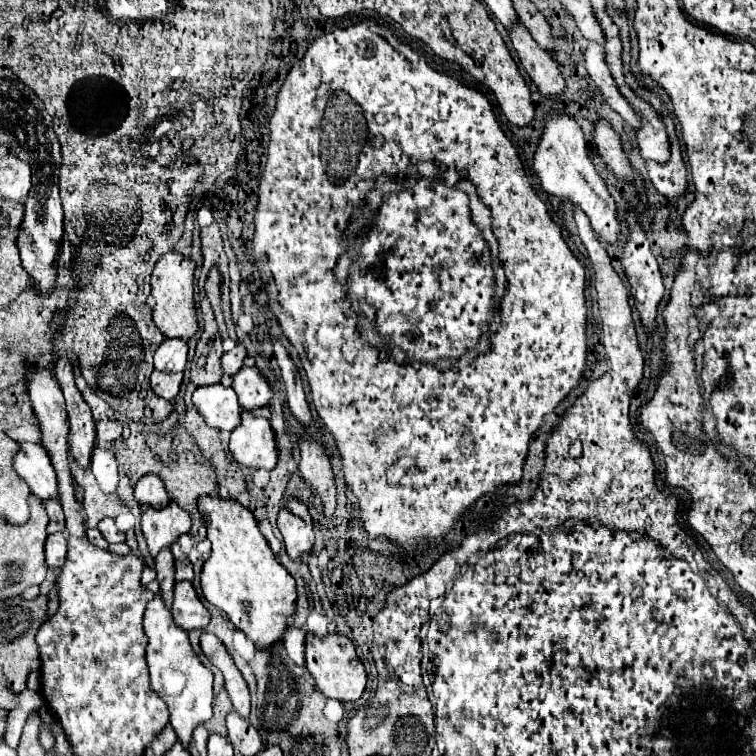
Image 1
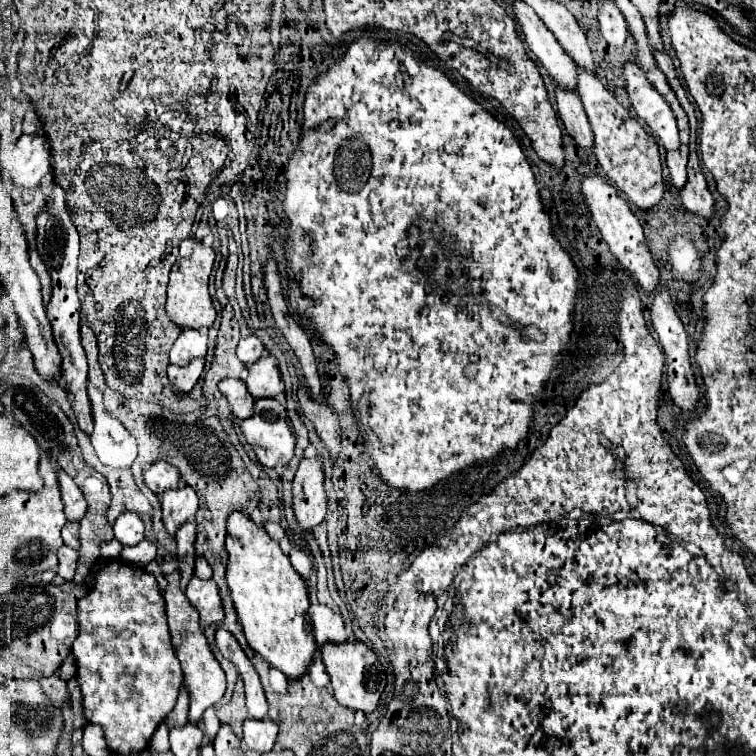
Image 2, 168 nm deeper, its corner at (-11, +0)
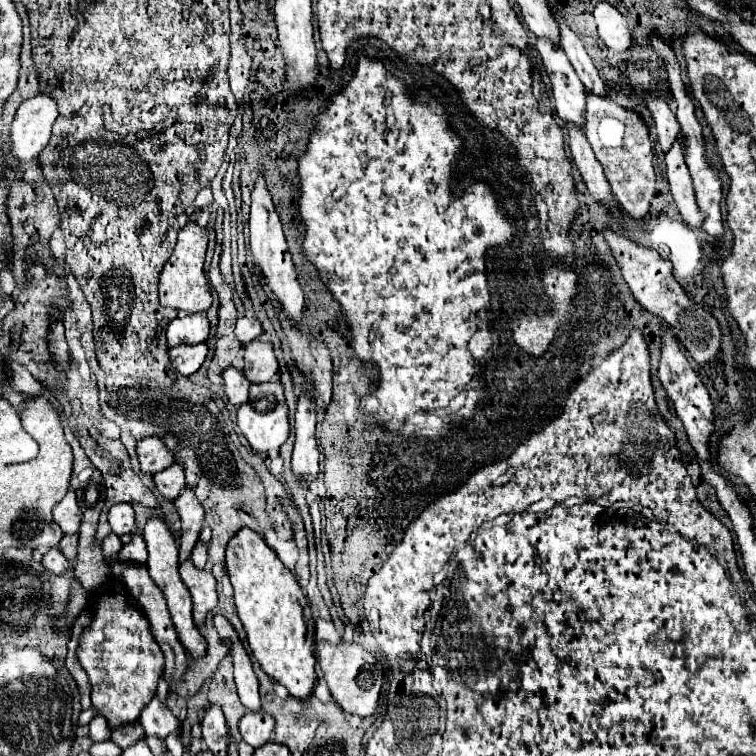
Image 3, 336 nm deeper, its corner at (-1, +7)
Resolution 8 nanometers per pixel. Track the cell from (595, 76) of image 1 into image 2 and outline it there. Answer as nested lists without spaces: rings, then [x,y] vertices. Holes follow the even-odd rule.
[[[633,61],[625,63],[623,75],[627,79],[627,91],[635,113],[649,125],[651,133],[667,151],[679,149],[679,129],[669,103],[657,93],[657,89]]]

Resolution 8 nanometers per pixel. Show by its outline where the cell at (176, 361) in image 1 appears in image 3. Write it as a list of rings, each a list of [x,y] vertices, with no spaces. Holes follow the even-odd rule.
[[[203,314],[177,316],[167,328],[167,346],[179,344],[199,344],[205,342],[209,334],[209,320]]]

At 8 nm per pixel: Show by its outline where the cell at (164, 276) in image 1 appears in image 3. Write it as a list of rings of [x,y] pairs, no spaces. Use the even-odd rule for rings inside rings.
[[[187,222],[179,230],[175,250],[161,270],[161,278],[159,278],[159,304],[161,306],[175,308],[185,314],[205,312],[211,306],[213,298],[207,286],[207,278],[203,274],[205,250],[207,250],[207,228],[201,228],[195,222]]]

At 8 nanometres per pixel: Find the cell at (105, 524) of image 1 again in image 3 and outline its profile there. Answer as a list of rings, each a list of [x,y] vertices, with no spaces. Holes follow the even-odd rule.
[[[117,504],[109,510],[109,524],[117,536],[131,534],[135,530],[135,512],[131,504]]]

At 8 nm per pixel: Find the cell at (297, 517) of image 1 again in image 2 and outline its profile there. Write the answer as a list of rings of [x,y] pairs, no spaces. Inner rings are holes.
[[[301,459],[293,479],[293,511],[305,531],[311,531],[325,519],[327,493],[321,459]]]

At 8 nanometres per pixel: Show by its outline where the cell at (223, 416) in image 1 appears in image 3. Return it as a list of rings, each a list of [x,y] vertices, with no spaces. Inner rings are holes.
[[[227,368],[223,370],[221,374],[223,378],[223,386],[225,386],[225,392],[227,392],[227,398],[233,406],[241,406],[245,404],[245,400],[249,400],[249,380],[245,378],[245,374],[237,368]]]

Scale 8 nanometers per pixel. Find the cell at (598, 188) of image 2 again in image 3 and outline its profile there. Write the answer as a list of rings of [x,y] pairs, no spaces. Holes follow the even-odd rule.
[[[605,228],[603,236],[613,252],[615,262],[621,268],[621,274],[625,278],[625,282],[631,288],[633,298],[647,308],[651,314],[661,316],[677,334],[677,338],[683,342],[683,346],[687,348],[687,352],[693,356],[693,360],[697,364],[705,364],[713,358],[719,356],[719,346],[721,346],[721,330],[717,320],[701,306],[689,300],[689,296],[685,294],[685,290],[679,286],[679,282],[673,278],[671,274],[671,262],[661,258],[655,250],[651,248],[643,248],[639,244],[635,244],[627,234],[623,232],[615,232],[613,228]]]

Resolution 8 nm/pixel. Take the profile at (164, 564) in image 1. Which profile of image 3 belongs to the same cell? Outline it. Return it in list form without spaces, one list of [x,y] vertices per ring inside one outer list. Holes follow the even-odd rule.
[[[185,488],[175,500],[175,510],[181,518],[181,536],[177,540],[179,562],[185,562],[199,538],[199,530],[203,528],[203,508],[197,502],[195,494],[189,488]]]

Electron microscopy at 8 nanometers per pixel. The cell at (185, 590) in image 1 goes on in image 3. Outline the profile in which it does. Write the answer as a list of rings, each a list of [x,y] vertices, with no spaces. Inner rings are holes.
[[[185,560],[179,566],[179,574],[193,598],[193,620],[197,626],[201,626],[205,622],[207,612],[217,606],[217,582],[209,570],[197,570],[191,560]]]

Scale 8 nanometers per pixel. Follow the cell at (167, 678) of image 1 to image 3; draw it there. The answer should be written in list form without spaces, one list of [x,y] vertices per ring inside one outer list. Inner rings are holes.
[[[149,518],[147,520],[143,538],[145,538],[145,544],[147,544],[147,552],[149,552],[149,558],[147,558],[149,574],[151,574],[153,582],[163,590],[163,596],[167,600],[167,608],[169,608],[169,614],[171,614],[177,638],[181,640],[181,646],[187,650],[187,654],[191,658],[201,660],[207,654],[207,640],[201,636],[201,632],[197,630],[197,626],[193,624],[193,618],[191,618],[191,596],[189,596],[189,590],[185,588],[185,584],[181,582],[181,576],[177,572],[177,568],[179,568],[177,542],[175,542],[173,534],[169,532],[167,524],[163,520],[159,520],[159,518]]]

